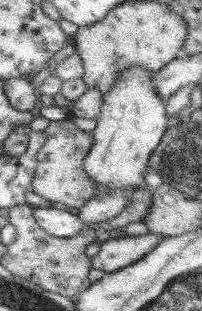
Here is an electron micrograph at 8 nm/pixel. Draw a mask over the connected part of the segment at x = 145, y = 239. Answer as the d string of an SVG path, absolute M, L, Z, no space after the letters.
M157 234L109 238L100 243L100 251L91 257L93 269L106 274L137 263L159 243Z

